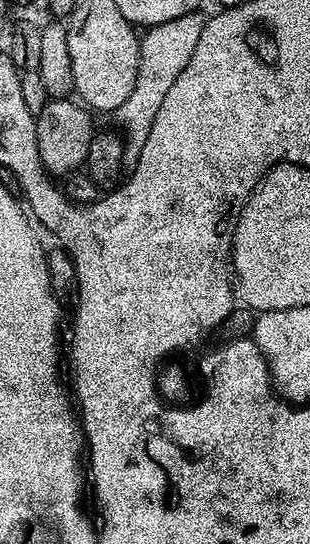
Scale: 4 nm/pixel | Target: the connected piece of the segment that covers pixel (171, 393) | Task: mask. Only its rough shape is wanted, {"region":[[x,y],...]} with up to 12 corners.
{"region":[[234,323],[202,328],[154,360],[162,412],[195,412],[234,344],[255,344]]}

